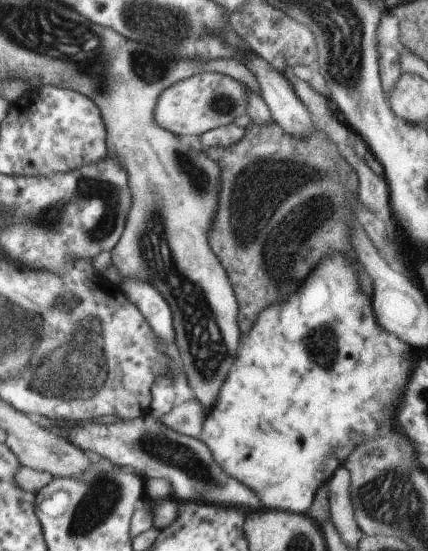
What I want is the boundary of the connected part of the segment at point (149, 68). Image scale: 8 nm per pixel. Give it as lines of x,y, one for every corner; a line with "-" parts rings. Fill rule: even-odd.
86,18
80,19
80,21
86,23
92,29
92,33
96,33
102,41
102,47
100,47
102,51
100,51
98,61
104,61
104,63
90,63
90,67
94,67
94,65
102,67
98,71
98,75
96,75
96,69
84,69
84,71
72,69
70,63
64,63
58,59
48,59
46,55
42,55
44,61
40,65
36,65
40,57
32,57
34,65
22,65
22,67
26,67
28,73
38,73
40,77
46,77
46,79
40,79
40,85
45,85
44,88
80,89
80,93
91,97
100,106
103,116
107,120
109,135
107,143
110,145
118,143
118,149
115,149
113,154
119,157
127,169
129,185
132,185
133,191
133,206
129,213
127,228
114,248
112,261
123,277
140,276
163,293
173,311
173,324
177,333
176,341
178,341
178,349
182,353
188,385
193,390
194,398
199,399
206,409
210,409
208,411
208,415
210,415
215,408
222,384
231,372
232,364
236,361
241,340
237,316
239,312
237,295
231,279
224,272
224,268
209,242
209,231
219,206
221,167
207,156
205,148
196,151
190,145
182,143
175,133
164,129
157,122
155,113
160,96
169,87
199,73
220,72
232,76
244,82
258,95
261,95
261,85
256,74
253,74
248,66
238,60
230,58
192,60
183,56
176,59
175,54
171,54
167,49
147,46
134,40
128,41
115,29
94,25
94,22
-
84,73
92,75
92,77
82,79
-
118,79
122,79
126,85
116,85
-
116,127
120,127
124,133
116,133

